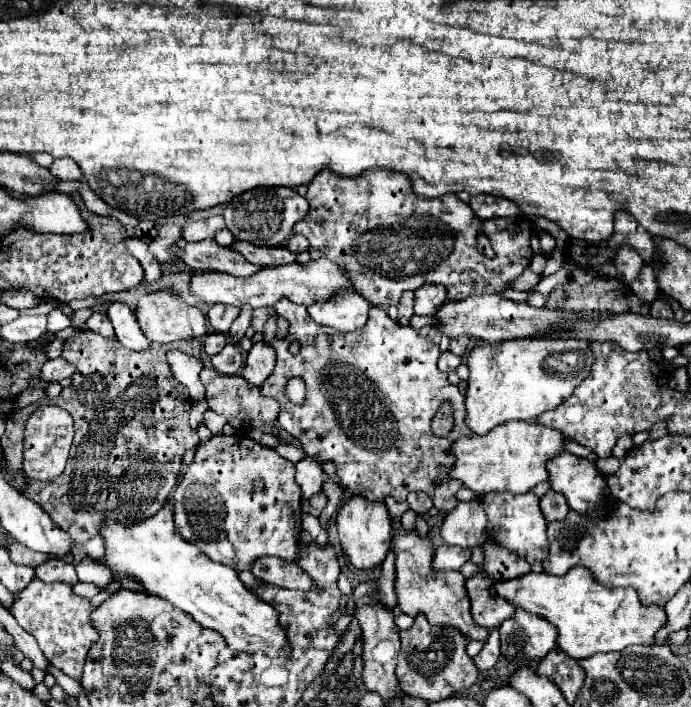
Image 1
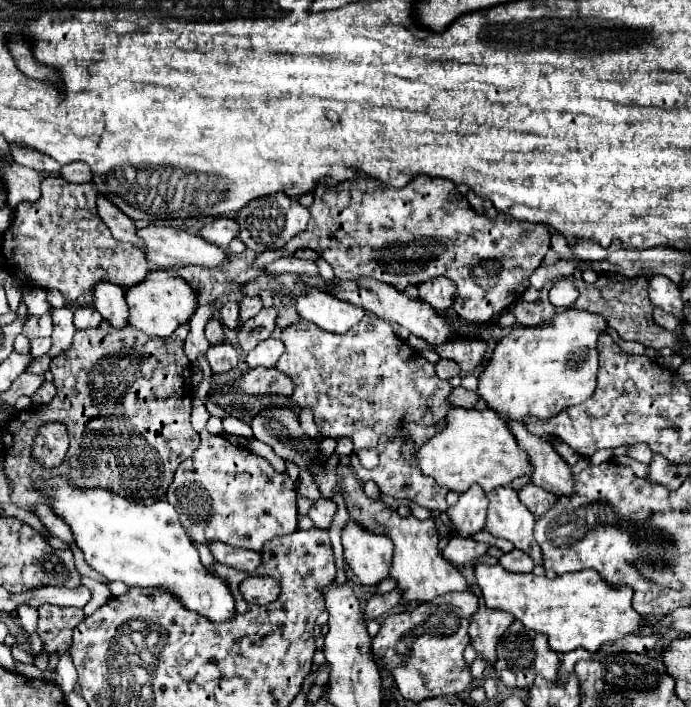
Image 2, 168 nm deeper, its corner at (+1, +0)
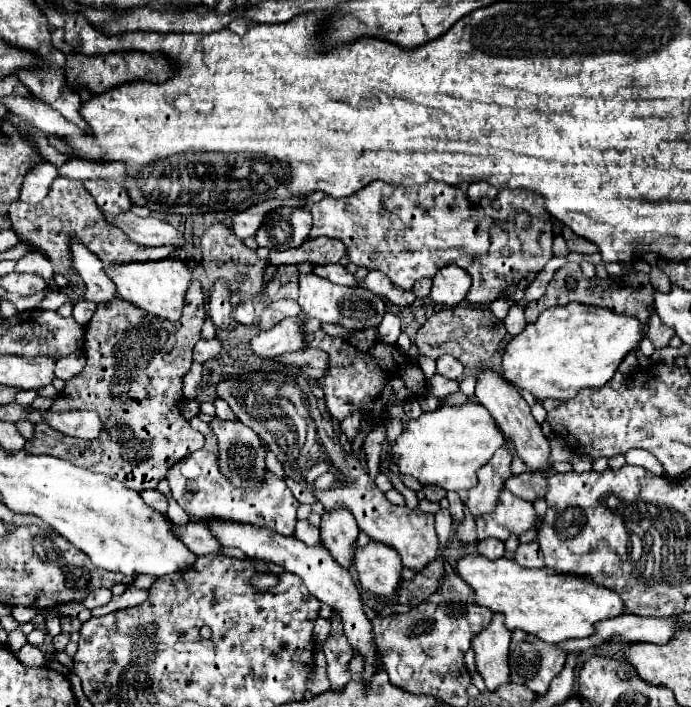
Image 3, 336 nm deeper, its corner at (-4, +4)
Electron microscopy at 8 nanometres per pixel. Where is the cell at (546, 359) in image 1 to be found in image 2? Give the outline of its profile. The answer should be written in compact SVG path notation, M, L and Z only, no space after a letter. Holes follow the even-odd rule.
M566 309L536 325L516 327L504 335L478 379L478 395L488 409L508 419L548 419L568 405L592 397L598 371L598 333L606 329L600 315Z

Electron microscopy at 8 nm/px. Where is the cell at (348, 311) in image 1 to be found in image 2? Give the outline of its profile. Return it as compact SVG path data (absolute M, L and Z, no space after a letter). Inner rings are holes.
M312 289L306 297L296 299L296 311L300 317L316 323L320 329L330 333L346 333L366 313L362 307L338 301L318 289Z

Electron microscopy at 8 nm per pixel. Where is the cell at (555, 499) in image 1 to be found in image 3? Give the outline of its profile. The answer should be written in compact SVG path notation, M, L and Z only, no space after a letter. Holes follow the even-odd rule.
M527 471L521 475L511 475L505 481L505 489L509 489L513 495L525 499L525 501L535 501L545 497L547 493L547 479L541 477L535 471Z

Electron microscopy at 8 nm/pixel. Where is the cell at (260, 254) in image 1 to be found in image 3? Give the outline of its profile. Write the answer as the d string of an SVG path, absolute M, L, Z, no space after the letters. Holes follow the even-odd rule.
M343 263L317 265L313 273L315 273L315 275L319 275L319 277L329 279L331 283L339 283L339 285L359 285L359 283L361 283L353 273L349 273L349 271L345 269L345 265L343 265Z

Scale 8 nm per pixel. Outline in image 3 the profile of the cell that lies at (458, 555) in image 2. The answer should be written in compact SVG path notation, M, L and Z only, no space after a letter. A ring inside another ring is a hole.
M485 539L477 543L477 553L485 555L489 559L499 559L505 553L505 545L499 539Z

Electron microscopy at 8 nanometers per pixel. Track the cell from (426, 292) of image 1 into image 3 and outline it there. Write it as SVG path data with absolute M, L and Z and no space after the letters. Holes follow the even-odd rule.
M455 263L443 265L437 275L433 277L433 287L431 287L431 299L439 305L459 305L467 291L471 287L471 275L467 275L465 269L461 269Z

